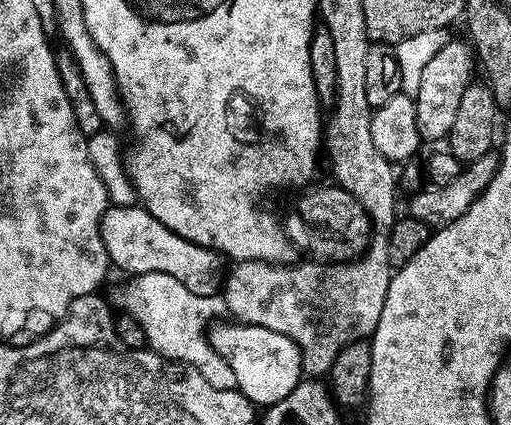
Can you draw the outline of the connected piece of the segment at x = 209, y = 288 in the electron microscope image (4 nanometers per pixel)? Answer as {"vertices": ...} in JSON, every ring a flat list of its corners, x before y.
{"vertices":[[142,206,108,207,106,214,99,219,99,233,105,242,105,250,109,254,112,265,116,269,119,267,121,271,127,272,126,274,131,276,153,274,154,272,169,274,173,278,177,278,177,282,181,282,181,286,193,290,193,294,202,296,216,295,225,283,225,267,223,268,225,260,220,253,215,252,212,248,197,246,193,242,181,238,181,234,173,234,173,230,169,230,169,226,157,222,157,218,153,218,153,214,149,214]]}

